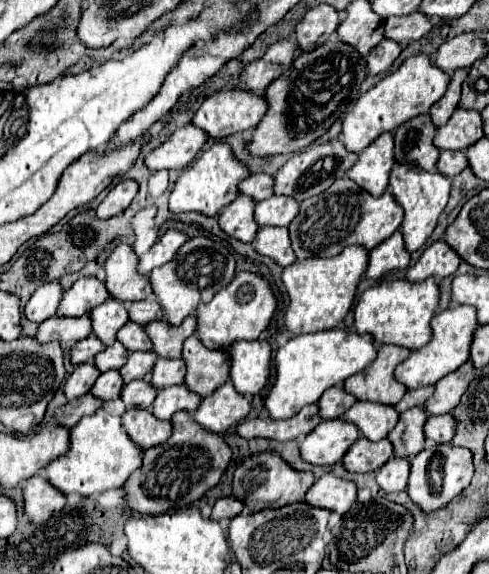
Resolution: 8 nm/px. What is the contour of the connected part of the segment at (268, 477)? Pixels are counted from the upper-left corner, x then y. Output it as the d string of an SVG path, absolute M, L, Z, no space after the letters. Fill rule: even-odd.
M260 453L248 457L234 473L232 497L244 503L244 513L258 513L262 509L278 509L290 503L304 501L306 491L312 487L314 477L310 473L294 471L278 453Z

